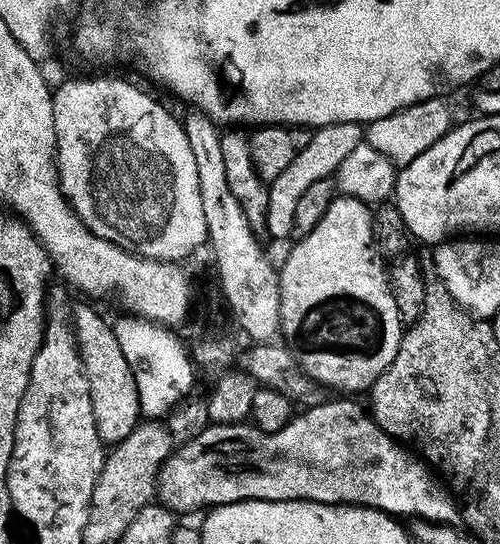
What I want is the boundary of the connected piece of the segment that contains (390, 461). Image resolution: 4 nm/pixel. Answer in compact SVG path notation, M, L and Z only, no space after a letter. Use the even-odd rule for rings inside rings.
M332 397L327 402L301 410L290 422L282 429L278 429L274 433L266 433L260 431L251 422L242 423L212 423L204 428L204 431L190 440L184 446L177 446L172 454L161 466L158 480L158 499L163 506L167 507L173 513L181 513L180 511L196 511L199 507L203 509L211 509L220 507L223 503L241 503L247 499L261 499L267 503L274 501L290 501L291 499L309 499L315 503L334 503L337 505L355 505L357 507L375 507L377 511L383 511L384 514L393 517L401 517L400 515L417 515L415 518L420 521L430 523L438 523L441 525L455 524L458 519L458 507L452 504L452 499L448 496L448 491L439 483L441 480L435 474L428 475L429 468L411 450L407 451L407 446L398 445L397 440L391 435L386 434L379 427L375 419L367 410L364 411L355 403L352 397Z

